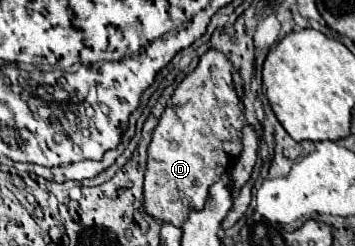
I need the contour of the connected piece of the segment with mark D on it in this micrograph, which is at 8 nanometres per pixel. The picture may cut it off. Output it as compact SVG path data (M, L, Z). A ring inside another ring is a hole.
M209 50L199 58L197 68L183 78L183 82L175 88L171 100L167 102L165 112L159 118L159 124L153 132L151 144L147 148L147 170L145 170L145 212L159 220L159 222L171 222L183 226L187 220L187 212L195 212L203 208L207 200L207 192L219 176L223 176L223 166L215 162L215 150L223 150L229 156L229 164L239 158L239 152L243 150L243 108L239 108L239 92L235 92L233 84L233 66L227 60L225 54L219 50Z

